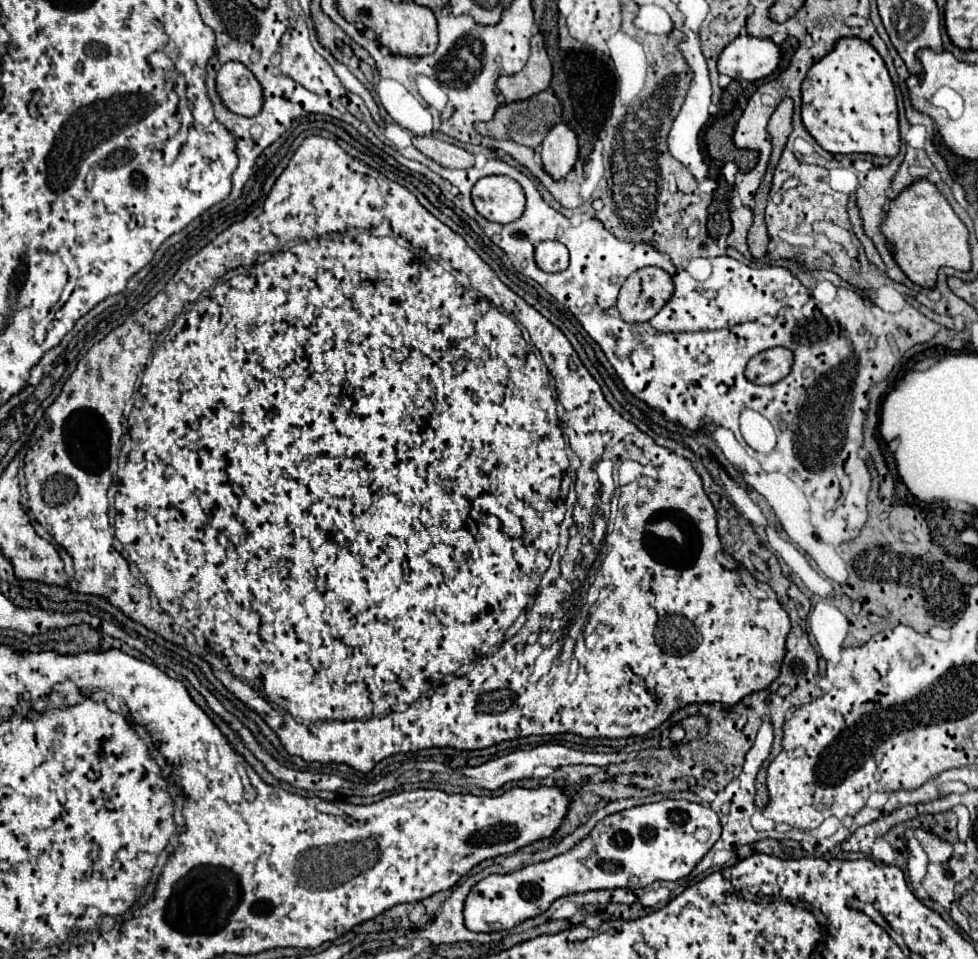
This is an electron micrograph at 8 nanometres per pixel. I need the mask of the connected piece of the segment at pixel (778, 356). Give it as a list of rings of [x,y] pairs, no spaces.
[[[773,347],[749,359],[745,377],[755,385],[773,385],[789,375],[791,365],[793,353],[783,347]]]

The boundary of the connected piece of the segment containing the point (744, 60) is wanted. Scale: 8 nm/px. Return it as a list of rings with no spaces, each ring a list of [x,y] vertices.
[[[741,35],[721,51],[717,71],[737,81],[757,81],[773,73],[779,57],[779,47],[773,41]]]

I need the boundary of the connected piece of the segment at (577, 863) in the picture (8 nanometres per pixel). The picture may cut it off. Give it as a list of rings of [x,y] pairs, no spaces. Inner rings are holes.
[[[663,799],[659,803],[613,813],[599,821],[591,835],[571,851],[507,875],[489,875],[481,879],[465,901],[465,925],[471,931],[485,933],[513,929],[525,919],[541,915],[555,899],[565,895],[593,889],[637,889],[655,881],[683,879],[719,837],[721,823],[717,813],[699,803]],[[699,831],[703,831],[707,839],[701,841],[697,837]]]

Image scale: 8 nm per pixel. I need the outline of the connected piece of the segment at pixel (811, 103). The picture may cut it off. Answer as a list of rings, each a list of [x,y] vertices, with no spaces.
[[[841,37],[831,53],[811,65],[801,85],[801,119],[809,135],[829,153],[869,153],[883,157],[895,157],[899,153],[899,121],[893,81],[883,59],[875,53],[875,47],[859,37]]]

